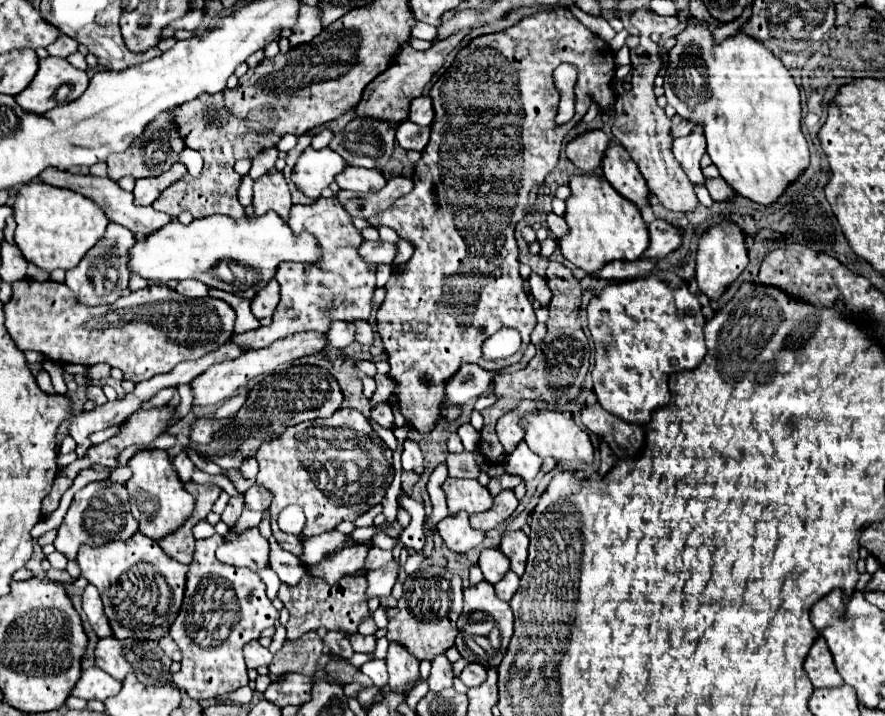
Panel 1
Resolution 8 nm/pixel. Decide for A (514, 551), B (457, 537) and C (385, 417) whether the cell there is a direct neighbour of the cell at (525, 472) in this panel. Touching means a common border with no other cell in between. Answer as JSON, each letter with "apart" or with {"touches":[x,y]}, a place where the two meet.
{"A":"apart","B":"apart","C":"apart"}

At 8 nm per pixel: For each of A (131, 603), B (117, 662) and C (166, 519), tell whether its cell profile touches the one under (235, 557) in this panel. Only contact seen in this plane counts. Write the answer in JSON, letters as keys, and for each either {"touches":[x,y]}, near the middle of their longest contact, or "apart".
{"A":"apart","B":"apart","C":"apart"}

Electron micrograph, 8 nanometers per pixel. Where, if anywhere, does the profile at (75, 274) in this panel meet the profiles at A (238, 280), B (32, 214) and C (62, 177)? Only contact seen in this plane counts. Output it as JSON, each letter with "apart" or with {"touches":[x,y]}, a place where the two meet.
{"A":{"touches":[128,256]},"B":{"touches":[90,249]},"C":{"touches":[125,227]}}

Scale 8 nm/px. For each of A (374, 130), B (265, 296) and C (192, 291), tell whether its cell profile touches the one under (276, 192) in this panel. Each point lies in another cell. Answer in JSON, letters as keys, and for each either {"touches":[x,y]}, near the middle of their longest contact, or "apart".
{"A":"apart","B":"apart","C":"apart"}

